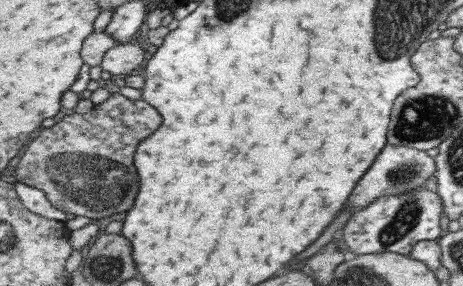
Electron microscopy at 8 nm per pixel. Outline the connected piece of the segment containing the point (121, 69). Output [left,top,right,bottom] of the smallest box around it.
[103,43,147,76]

